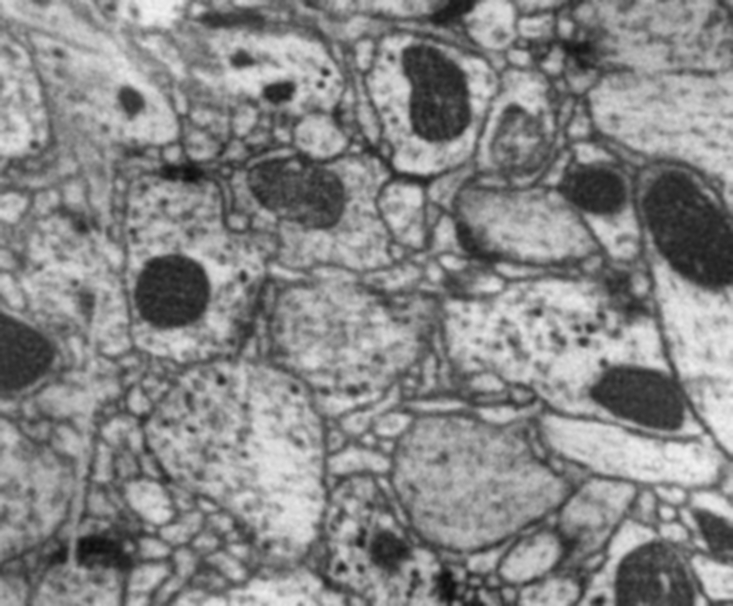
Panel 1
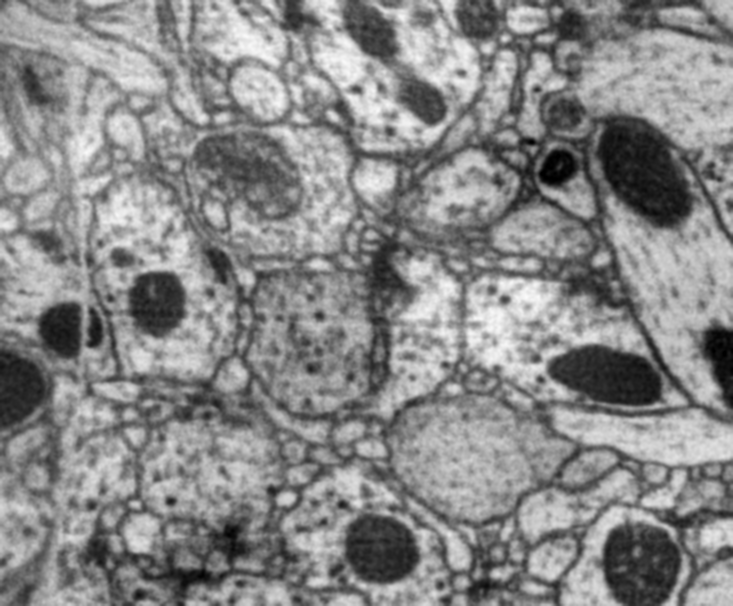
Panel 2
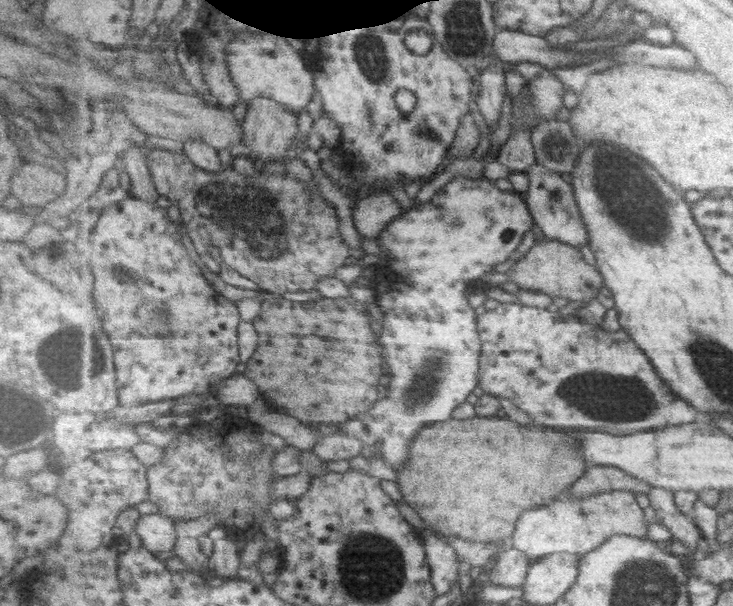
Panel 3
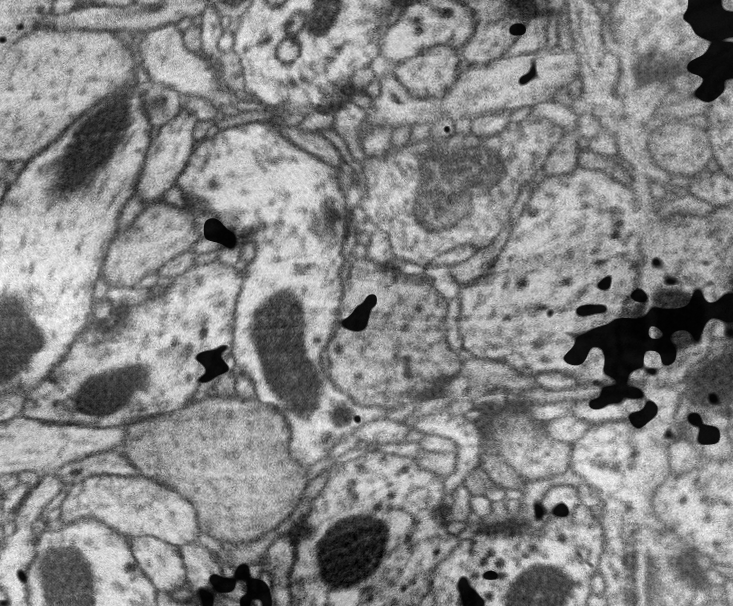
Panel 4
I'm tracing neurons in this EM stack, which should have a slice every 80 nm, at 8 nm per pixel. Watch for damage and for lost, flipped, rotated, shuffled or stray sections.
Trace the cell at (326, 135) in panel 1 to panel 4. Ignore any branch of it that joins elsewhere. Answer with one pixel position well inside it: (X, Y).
(426, 78)

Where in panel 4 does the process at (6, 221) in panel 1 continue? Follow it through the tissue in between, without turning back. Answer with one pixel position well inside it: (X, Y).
(719, 189)

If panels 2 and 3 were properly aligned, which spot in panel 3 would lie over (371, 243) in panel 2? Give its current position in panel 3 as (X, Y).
(374, 278)

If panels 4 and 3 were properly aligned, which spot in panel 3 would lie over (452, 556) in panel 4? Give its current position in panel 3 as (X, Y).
(271, 604)

